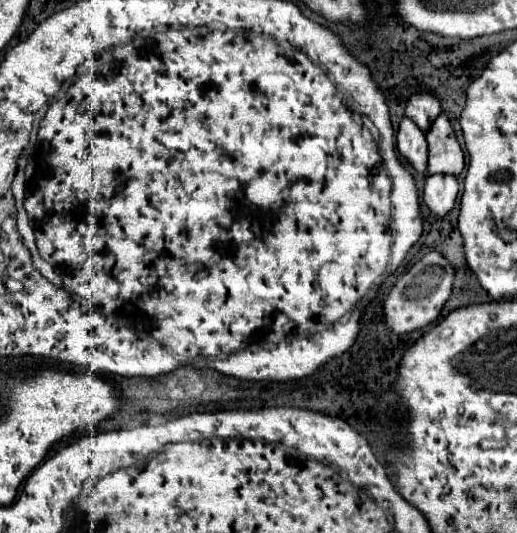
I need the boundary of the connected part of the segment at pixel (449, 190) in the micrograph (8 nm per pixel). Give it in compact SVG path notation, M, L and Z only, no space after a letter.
M452 174L426 176L422 198L434 214L438 214L438 216L448 214L456 202L456 196L458 196L456 176L452 176Z

